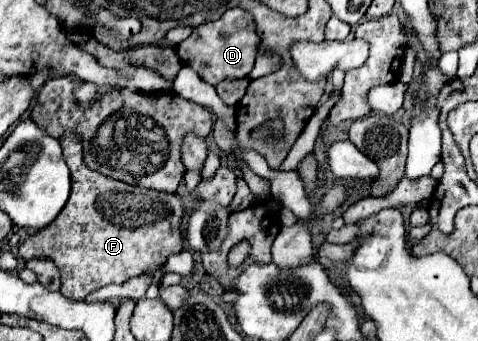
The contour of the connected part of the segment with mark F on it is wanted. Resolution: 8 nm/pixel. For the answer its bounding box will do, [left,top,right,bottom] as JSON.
[20,132,184,300]

